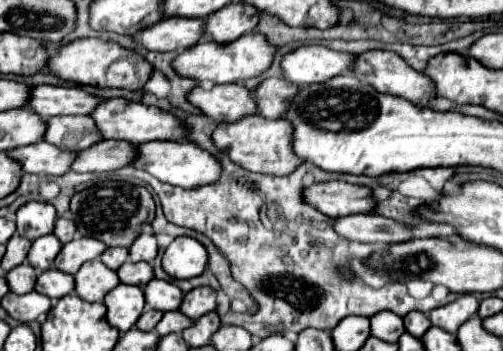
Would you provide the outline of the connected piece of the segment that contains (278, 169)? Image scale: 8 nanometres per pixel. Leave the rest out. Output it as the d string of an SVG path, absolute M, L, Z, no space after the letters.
M250 115L228 125L220 125L214 131L212 139L216 147L228 153L234 163L254 173L284 177L302 165L300 157L296 157L296 153L292 151L292 125L288 123L288 119L264 119L262 115Z

